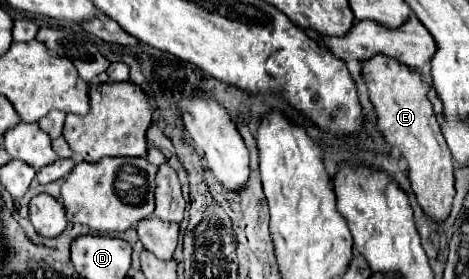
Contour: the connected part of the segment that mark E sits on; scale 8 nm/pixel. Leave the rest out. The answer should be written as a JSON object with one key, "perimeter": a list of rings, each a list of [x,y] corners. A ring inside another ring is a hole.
{"perimeter":[[[375,56],[363,64],[363,76],[369,86],[369,100],[379,118],[379,130],[391,146],[397,146],[399,154],[407,160],[407,172],[411,188],[419,206],[433,220],[443,222],[451,212],[453,202],[453,156],[439,130],[433,104],[427,100],[427,84],[417,72],[385,56]]]}

